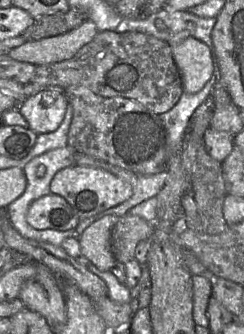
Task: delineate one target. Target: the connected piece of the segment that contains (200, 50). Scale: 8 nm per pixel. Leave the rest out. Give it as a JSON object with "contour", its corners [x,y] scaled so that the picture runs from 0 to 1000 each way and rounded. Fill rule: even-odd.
{"contour":[[[775,111],[705,141],[705,165],[742,225],[750,272],[816,275],[877,219],[857,144]]]}

